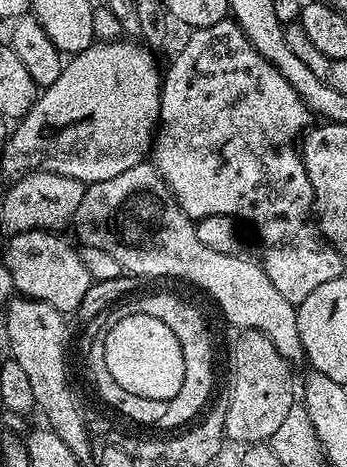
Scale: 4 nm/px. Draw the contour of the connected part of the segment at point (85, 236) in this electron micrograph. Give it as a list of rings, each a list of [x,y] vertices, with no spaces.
[[[144,160],[128,168],[128,172],[120,172],[120,176],[112,176],[112,180],[89,183],[82,191],[80,208],[74,214],[72,226],[73,229],[78,229],[79,243],[104,248],[104,252],[109,252],[110,255],[116,256],[116,260],[120,260],[127,275],[183,278],[184,281],[199,286],[222,309],[223,316],[232,325],[238,326],[239,331],[259,330],[264,336],[268,336],[268,340],[272,340],[272,344],[276,344],[276,350],[287,362],[297,364],[298,361],[303,361],[296,307],[284,300],[284,296],[280,296],[276,284],[268,280],[265,270],[257,261],[249,262],[246,258],[238,258],[237,253],[212,252],[212,248],[200,244],[200,236],[196,236],[195,219],[189,218],[182,211],[174,193],[166,187],[166,181],[159,176],[157,168],[149,161]]]

